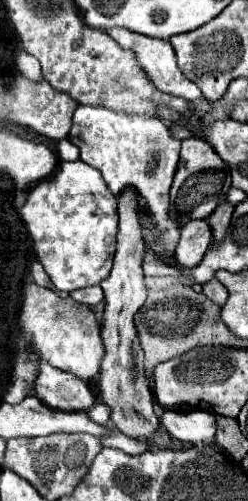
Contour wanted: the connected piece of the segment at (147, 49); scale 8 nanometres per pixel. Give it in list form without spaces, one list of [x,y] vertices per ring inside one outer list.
[[[110,27],[110,29],[106,29],[106,33],[108,33],[122,49],[134,51],[134,55],[138,57],[138,63],[140,63],[142,69],[146,71],[146,77],[154,83],[154,87],[158,87],[158,91],[168,93],[168,95],[174,95],[174,97],[184,97],[184,99],[200,99],[200,97],[202,97],[200,89],[198,89],[190,79],[186,79],[186,77],[182,75],[182,71],[178,69],[174,49],[172,49],[172,45],[170,45],[168,41],[156,39],[156,37],[148,37],[148,35],[140,35],[140,33],[122,29],[122,27]]]

